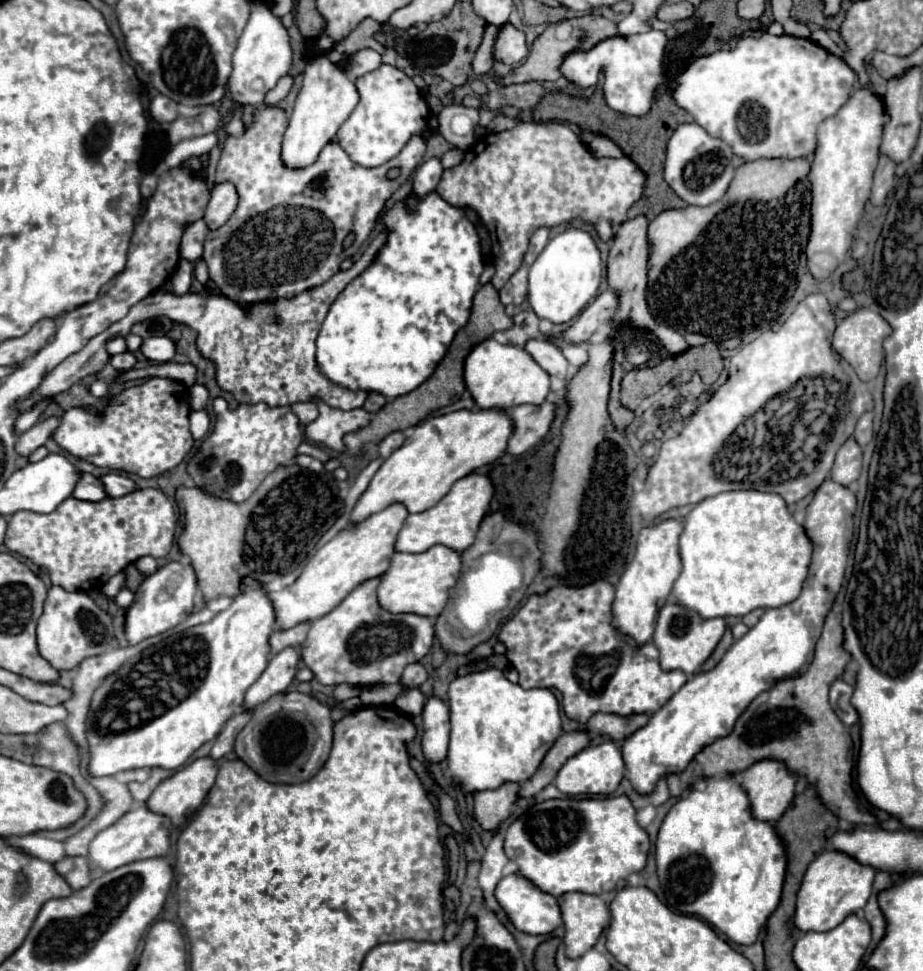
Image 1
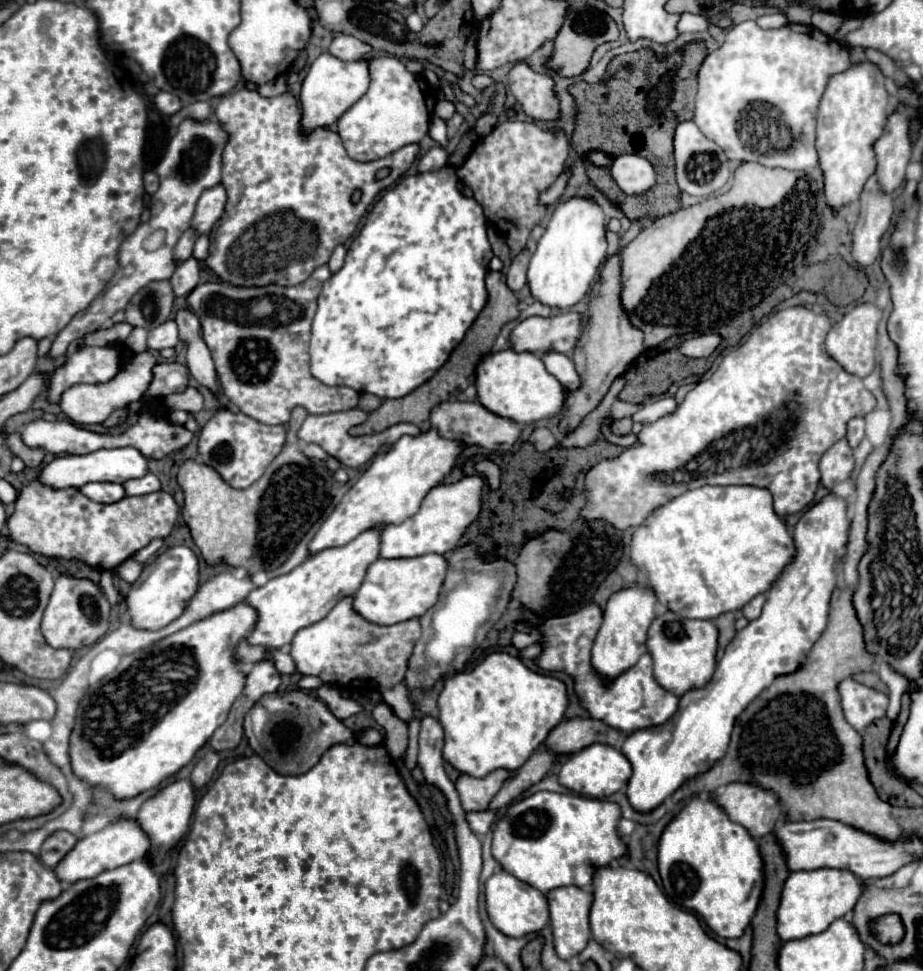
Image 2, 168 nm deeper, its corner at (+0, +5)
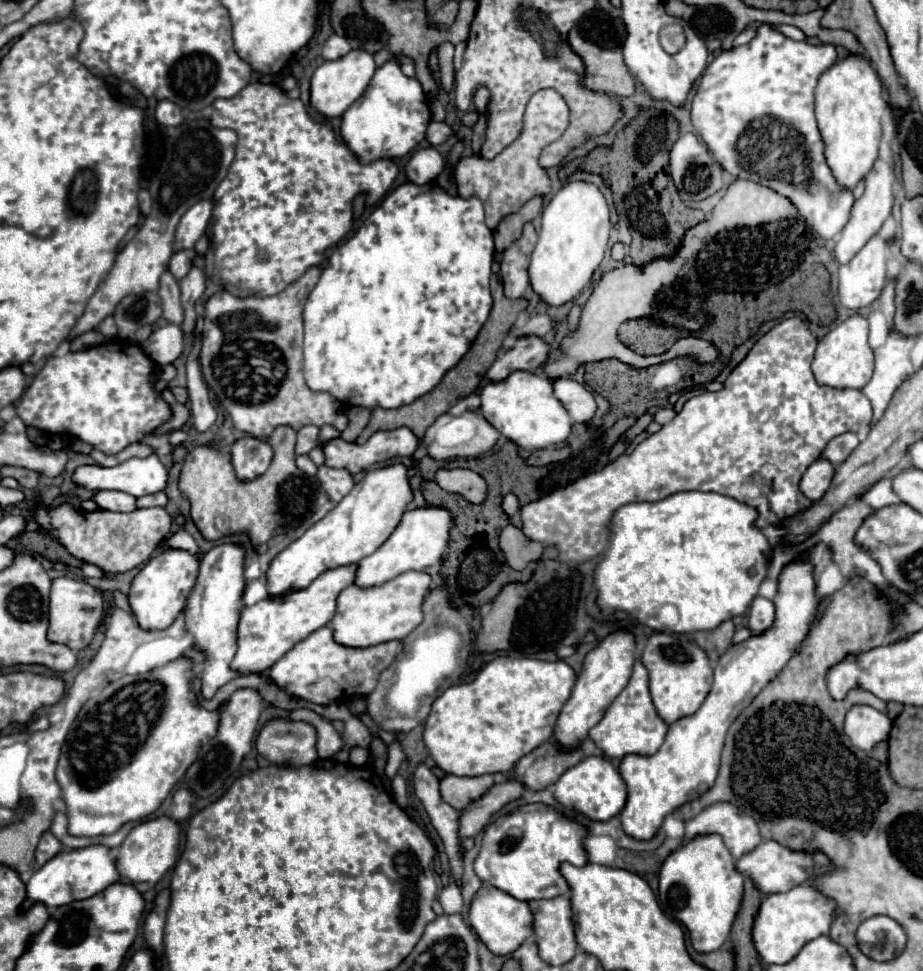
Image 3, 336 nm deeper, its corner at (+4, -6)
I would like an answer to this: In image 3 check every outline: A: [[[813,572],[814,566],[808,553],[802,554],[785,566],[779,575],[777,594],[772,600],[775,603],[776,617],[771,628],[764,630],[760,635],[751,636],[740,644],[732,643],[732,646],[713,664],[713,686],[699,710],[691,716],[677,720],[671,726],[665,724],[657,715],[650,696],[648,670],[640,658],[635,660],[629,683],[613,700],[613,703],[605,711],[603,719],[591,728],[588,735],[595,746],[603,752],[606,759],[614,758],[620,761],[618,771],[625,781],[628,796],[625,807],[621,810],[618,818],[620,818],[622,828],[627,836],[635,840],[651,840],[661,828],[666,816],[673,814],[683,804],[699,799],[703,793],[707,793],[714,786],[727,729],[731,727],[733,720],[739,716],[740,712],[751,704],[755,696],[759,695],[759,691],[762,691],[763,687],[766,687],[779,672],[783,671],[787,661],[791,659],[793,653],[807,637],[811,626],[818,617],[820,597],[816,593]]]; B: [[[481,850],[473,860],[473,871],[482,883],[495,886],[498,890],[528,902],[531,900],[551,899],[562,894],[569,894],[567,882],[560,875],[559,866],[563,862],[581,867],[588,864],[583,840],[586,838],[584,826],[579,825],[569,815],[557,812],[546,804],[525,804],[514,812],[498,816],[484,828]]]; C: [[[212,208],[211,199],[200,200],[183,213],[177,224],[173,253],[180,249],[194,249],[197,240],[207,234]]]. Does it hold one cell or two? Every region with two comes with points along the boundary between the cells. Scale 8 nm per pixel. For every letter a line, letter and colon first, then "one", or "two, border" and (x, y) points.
A: two, border (668, 726), (664, 740), (655, 753), (646, 756), (628, 753), (621, 761)
B: one
C: one

